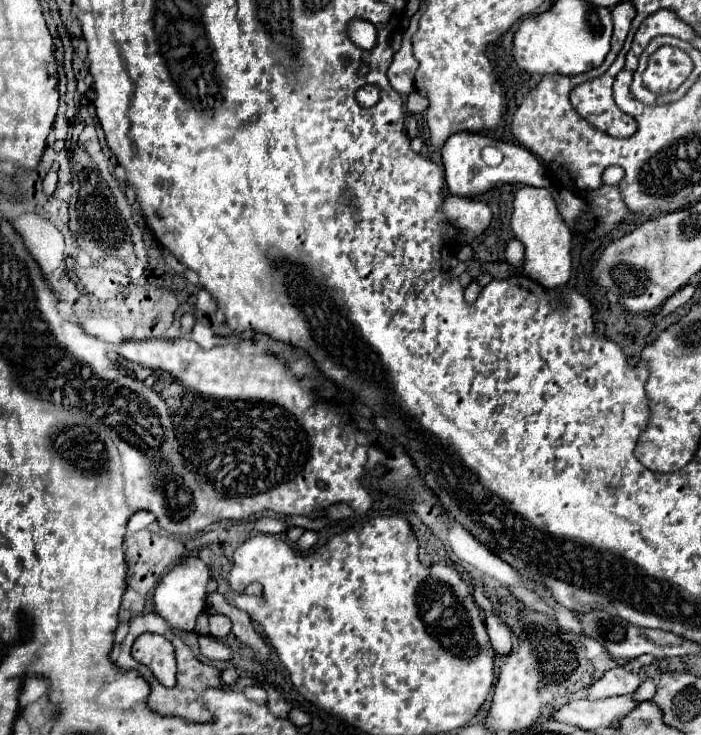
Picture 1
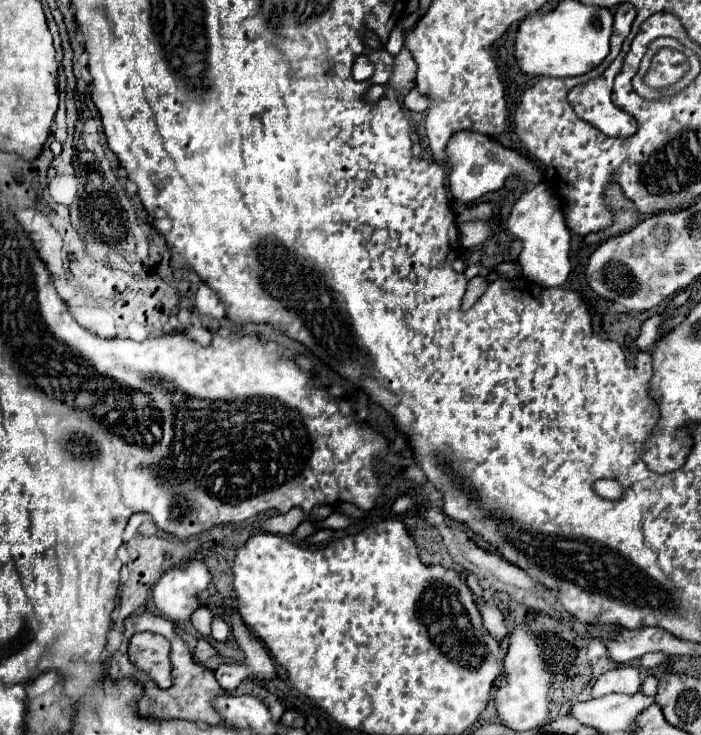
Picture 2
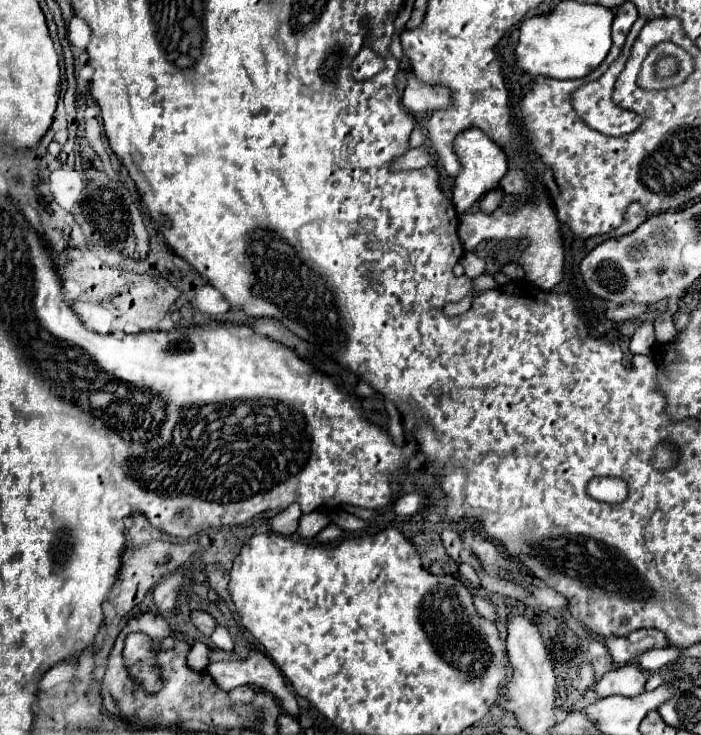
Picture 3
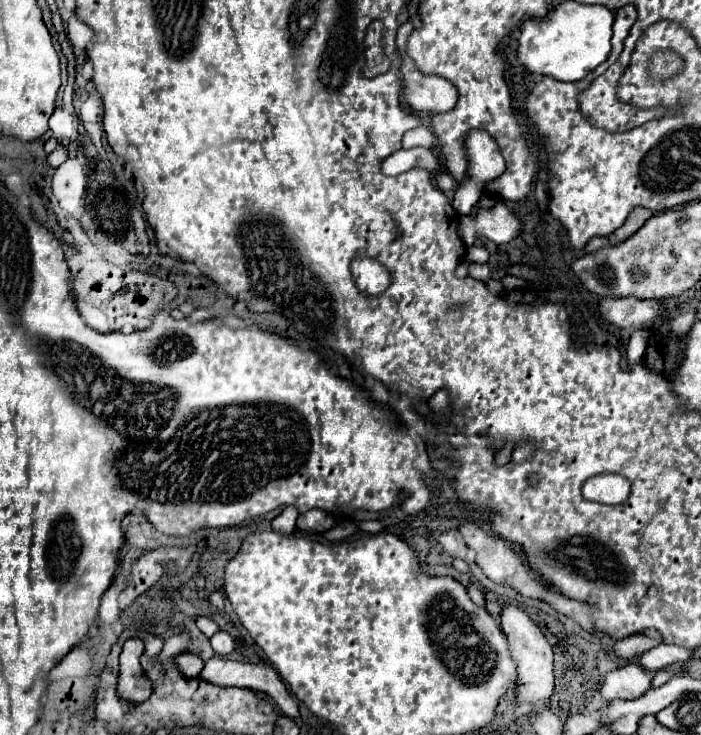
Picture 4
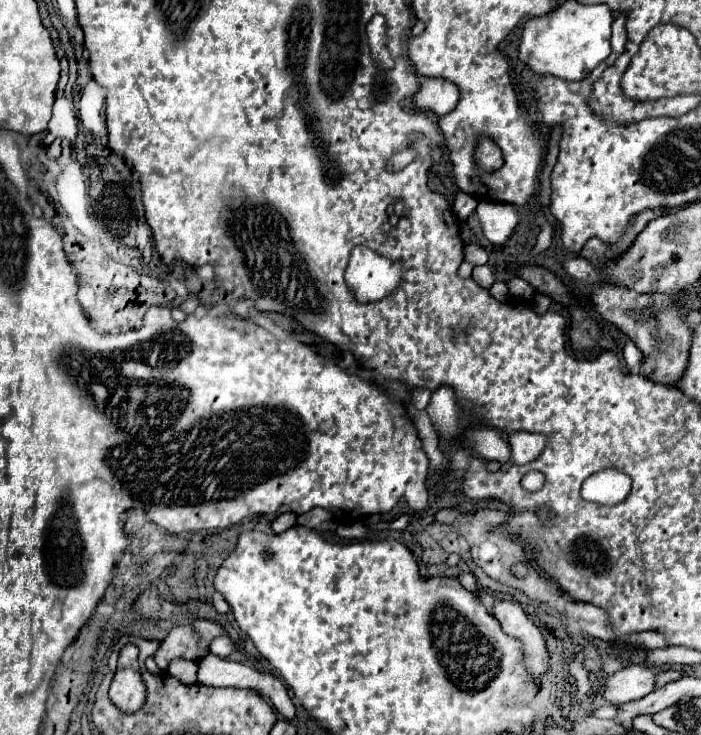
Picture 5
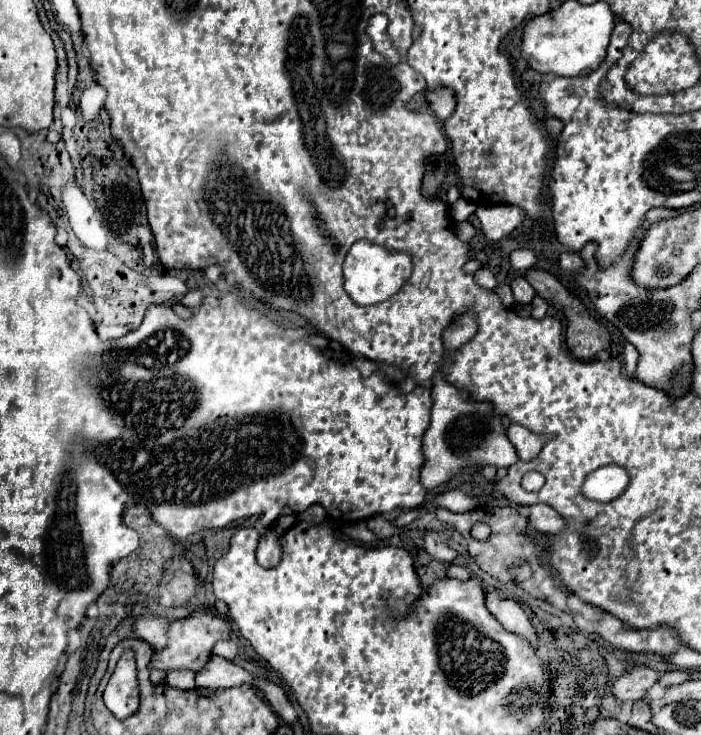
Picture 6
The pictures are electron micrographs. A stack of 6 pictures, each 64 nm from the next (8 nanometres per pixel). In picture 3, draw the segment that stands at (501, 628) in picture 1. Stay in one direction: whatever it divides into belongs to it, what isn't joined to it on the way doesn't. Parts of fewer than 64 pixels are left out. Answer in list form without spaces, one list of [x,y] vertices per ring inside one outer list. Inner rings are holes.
[[[474,596],[474,606],[478,610],[478,614],[490,622],[496,622],[496,608],[484,598],[484,596]]]

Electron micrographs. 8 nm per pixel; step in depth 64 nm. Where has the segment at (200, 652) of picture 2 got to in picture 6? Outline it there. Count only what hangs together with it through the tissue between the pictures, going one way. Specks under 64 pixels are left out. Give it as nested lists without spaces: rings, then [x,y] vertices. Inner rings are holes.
[[[172,670],[166,674],[166,682],[182,690],[192,690],[196,686],[192,670]]]

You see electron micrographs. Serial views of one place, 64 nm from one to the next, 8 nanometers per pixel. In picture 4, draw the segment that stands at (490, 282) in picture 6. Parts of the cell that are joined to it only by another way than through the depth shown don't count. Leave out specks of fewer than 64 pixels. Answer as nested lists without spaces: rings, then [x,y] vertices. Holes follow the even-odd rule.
[[[468,262],[468,274],[476,280],[482,280],[482,282],[490,278],[488,264],[478,264],[478,262]]]

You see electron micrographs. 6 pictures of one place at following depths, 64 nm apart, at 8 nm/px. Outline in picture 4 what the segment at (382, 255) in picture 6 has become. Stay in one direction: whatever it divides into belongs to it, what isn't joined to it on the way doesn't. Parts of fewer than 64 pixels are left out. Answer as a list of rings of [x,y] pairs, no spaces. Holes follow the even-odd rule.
[[[358,258],[358,260],[354,260],[352,274],[354,274],[356,286],[362,292],[366,292],[366,294],[380,294],[390,284],[388,270],[380,262],[376,262],[372,258]]]

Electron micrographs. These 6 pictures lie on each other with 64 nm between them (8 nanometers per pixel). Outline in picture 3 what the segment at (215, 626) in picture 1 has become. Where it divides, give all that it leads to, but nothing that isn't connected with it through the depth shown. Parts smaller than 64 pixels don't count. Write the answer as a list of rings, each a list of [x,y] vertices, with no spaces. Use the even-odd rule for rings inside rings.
[[[216,626],[216,630],[214,630],[214,634],[210,636],[212,638],[212,642],[220,648],[220,650],[226,650],[226,652],[232,652],[232,648],[234,648],[234,644],[232,644],[232,638],[230,638],[230,632],[226,630],[226,626]]]

